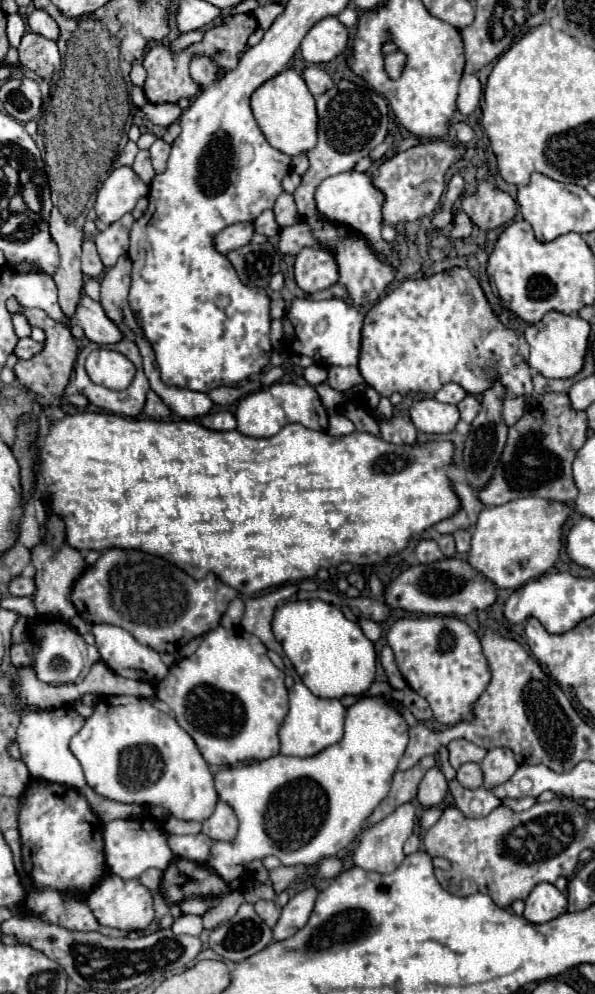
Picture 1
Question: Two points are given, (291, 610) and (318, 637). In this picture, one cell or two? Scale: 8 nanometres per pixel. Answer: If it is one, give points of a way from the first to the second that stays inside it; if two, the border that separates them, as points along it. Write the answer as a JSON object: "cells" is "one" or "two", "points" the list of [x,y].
{"cells":"one","points":[[303,627]]}

